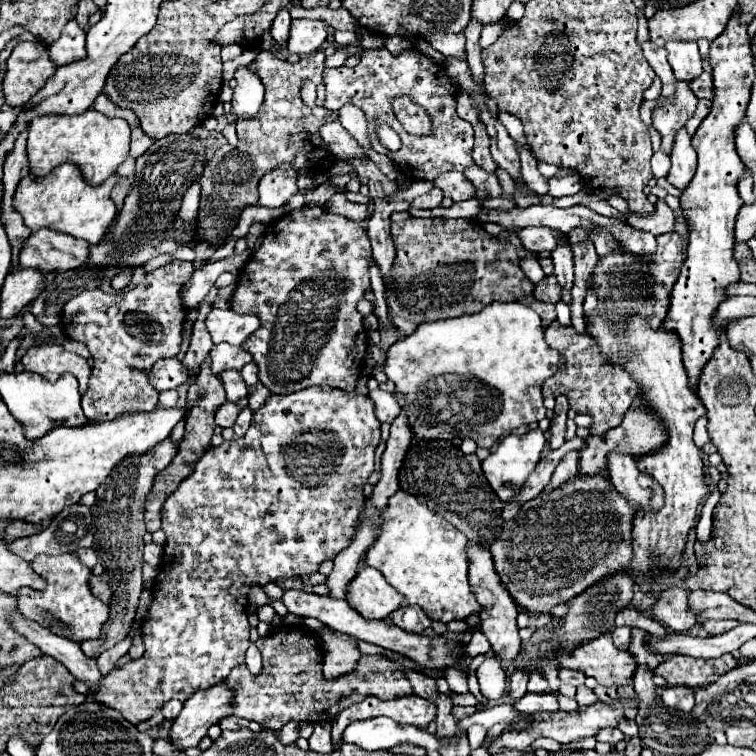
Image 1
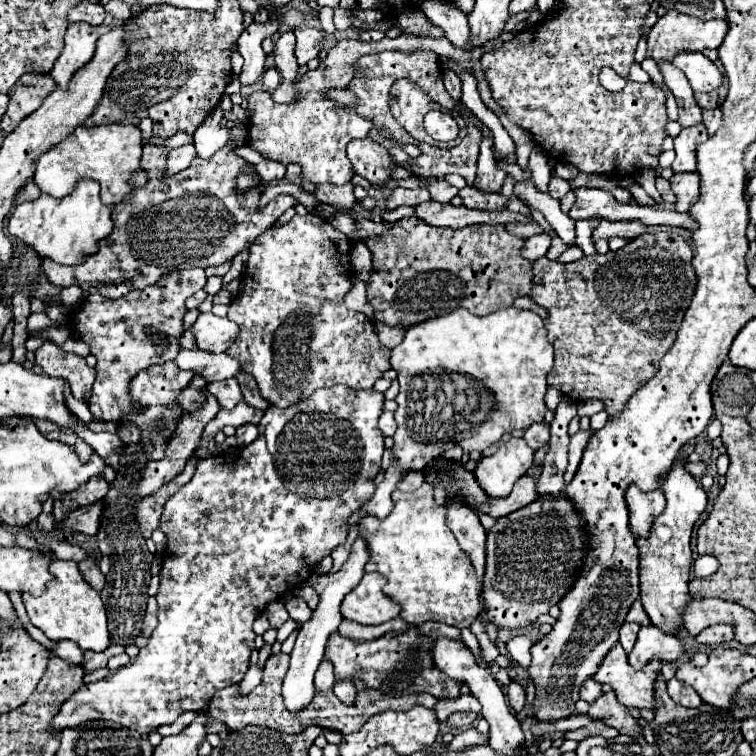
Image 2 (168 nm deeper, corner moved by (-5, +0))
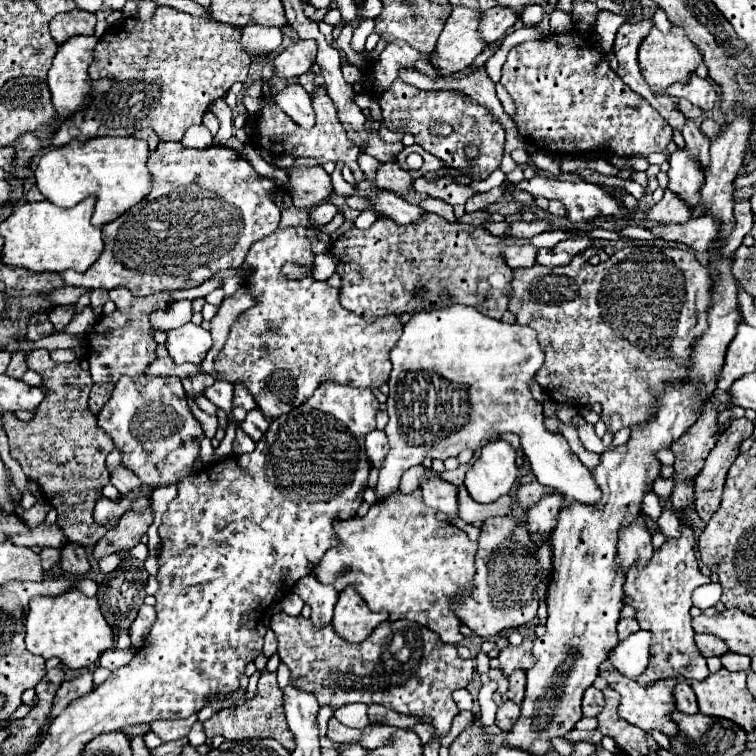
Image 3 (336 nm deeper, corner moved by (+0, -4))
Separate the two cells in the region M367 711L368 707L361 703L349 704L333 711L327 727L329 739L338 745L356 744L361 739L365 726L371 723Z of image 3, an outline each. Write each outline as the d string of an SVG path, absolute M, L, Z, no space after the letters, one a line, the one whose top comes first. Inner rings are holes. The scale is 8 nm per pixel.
M355 703L338 708L338 711L333 711L333 717L339 720L339 723L348 726L349 728L365 729L365 726L370 725L368 719L368 707L365 704Z
M334 717L329 720L329 725L327 727L329 739L338 745L356 744L359 739L361 739L362 731L364 730L344 726L344 724L339 723L339 720L336 720Z

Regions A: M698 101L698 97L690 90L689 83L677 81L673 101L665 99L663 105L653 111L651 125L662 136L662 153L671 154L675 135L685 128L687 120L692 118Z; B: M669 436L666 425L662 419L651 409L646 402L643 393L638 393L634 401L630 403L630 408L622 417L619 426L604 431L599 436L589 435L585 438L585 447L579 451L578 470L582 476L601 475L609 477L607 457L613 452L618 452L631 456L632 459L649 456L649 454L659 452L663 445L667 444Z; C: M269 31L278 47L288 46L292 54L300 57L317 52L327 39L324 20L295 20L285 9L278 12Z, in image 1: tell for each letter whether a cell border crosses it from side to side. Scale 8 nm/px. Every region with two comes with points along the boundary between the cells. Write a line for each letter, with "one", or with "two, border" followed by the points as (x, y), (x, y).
A: one
B: one
C: two, border (293, 19), (288, 30), (287, 45)

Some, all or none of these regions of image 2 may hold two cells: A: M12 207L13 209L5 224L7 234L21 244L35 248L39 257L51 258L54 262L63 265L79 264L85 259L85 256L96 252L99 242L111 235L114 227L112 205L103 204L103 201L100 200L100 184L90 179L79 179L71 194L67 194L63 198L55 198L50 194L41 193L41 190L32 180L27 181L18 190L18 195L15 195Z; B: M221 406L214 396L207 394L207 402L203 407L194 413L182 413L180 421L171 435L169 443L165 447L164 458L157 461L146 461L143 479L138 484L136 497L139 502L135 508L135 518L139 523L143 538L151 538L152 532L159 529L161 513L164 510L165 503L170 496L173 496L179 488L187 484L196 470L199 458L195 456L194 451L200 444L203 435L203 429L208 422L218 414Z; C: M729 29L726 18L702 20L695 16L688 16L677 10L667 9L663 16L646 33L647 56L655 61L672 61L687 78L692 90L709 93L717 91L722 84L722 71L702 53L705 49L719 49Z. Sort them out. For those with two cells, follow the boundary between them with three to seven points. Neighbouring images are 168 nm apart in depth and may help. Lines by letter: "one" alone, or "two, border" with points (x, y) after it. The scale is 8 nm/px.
A: two, border (42, 193), (36, 198), (24, 200), (13, 208)
B: two, border (193, 453), (186, 460), (183, 469), (154, 491), (139, 499)
C: two, border (701, 53), (699, 51), (681, 50), (672, 60)

